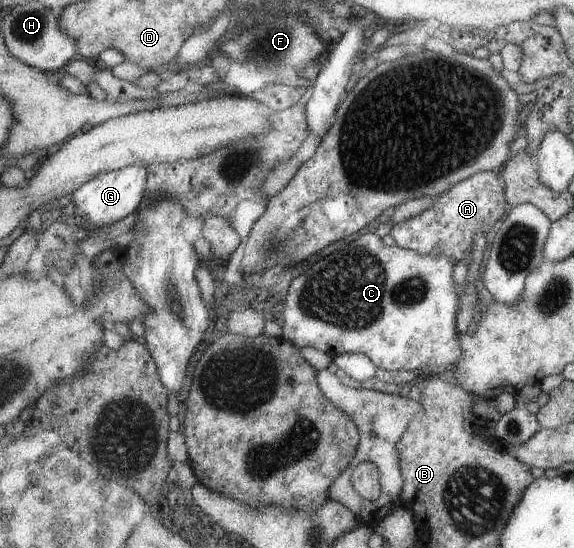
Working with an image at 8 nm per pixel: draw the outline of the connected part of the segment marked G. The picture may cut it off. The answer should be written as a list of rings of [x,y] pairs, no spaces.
[[[131,165],[97,174],[71,193],[74,214],[70,220],[98,227],[110,225],[125,218],[129,213],[138,209],[138,204],[142,201],[145,192],[145,180],[146,166],[143,165]]]

